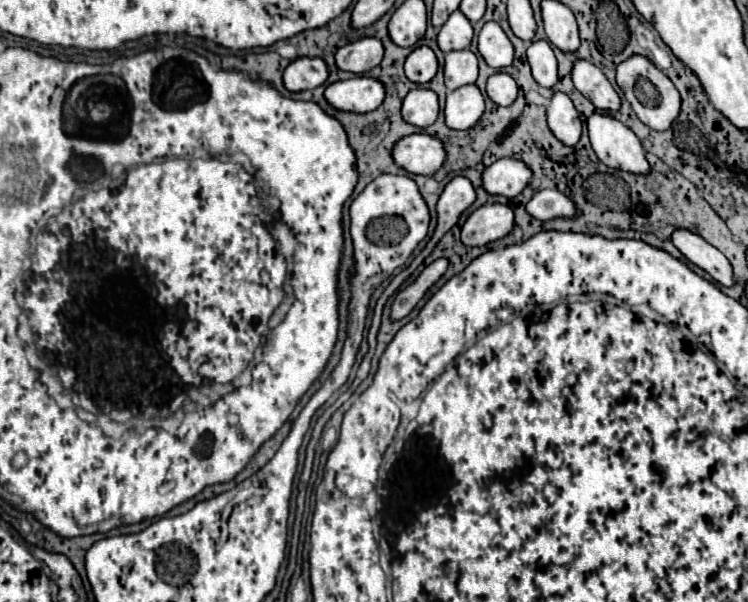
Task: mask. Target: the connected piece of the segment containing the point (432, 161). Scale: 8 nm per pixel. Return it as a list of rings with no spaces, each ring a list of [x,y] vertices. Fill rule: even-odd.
[[[422,132],[400,138],[392,146],[392,158],[400,168],[404,168],[410,174],[430,176],[442,166],[446,152],[442,150],[442,142]]]

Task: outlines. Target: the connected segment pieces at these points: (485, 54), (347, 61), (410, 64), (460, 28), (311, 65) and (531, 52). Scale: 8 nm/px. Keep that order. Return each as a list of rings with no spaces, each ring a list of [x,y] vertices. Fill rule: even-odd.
[[[486,22],[478,34],[478,52],[492,68],[506,68],[514,60],[514,48],[498,26],[498,22]]]
[[[360,38],[336,52],[336,66],[352,74],[364,74],[382,60],[382,42],[378,38]]]
[[[418,46],[408,58],[406,58],[406,78],[416,84],[426,84],[434,78],[438,70],[438,60],[434,52],[428,46]]]
[[[452,12],[450,18],[444,22],[444,26],[438,32],[438,48],[446,54],[452,50],[464,50],[470,46],[474,36],[470,20],[460,12]]]
[[[298,58],[294,60],[282,74],[284,86],[290,92],[302,92],[312,90],[328,78],[326,62],[320,58]]]
[[[538,40],[532,42],[530,48],[526,50],[528,56],[528,64],[532,68],[532,76],[540,86],[552,88],[558,82],[558,74],[556,74],[556,56],[550,48],[550,44],[546,40]]]

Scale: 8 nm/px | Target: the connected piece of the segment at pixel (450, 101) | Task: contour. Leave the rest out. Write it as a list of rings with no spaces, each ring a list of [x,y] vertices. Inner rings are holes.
[[[474,84],[462,86],[446,94],[444,124],[452,130],[472,128],[484,112],[484,98]]]

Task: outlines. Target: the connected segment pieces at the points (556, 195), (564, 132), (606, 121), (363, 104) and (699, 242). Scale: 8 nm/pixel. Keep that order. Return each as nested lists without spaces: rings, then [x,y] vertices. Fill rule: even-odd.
[[[558,190],[536,192],[526,204],[526,212],[536,220],[552,220],[562,216],[572,218],[574,214],[578,214],[576,204]]]
[[[554,92],[550,98],[546,106],[546,120],[550,132],[566,146],[574,146],[580,140],[582,124],[572,100],[564,92]]]
[[[592,114],[586,124],[590,144],[600,162],[604,162],[608,168],[632,174],[650,172],[650,166],[644,158],[644,148],[628,126],[606,114]]]
[[[356,76],[350,80],[334,82],[324,90],[324,98],[330,106],[342,112],[366,114],[376,110],[384,98],[382,82],[366,76]]]
[[[674,230],[672,232],[672,244],[698,268],[706,270],[714,280],[718,280],[722,286],[732,286],[732,266],[728,258],[708,244],[700,234],[694,234],[690,230]]]

